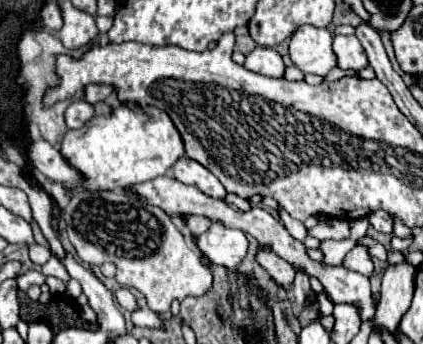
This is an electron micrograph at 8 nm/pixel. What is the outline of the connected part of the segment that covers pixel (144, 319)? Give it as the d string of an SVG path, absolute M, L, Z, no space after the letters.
M139 298L139 310L133 312L133 324L153 328L153 326L161 326L161 318L159 314L153 314L149 306L145 306L145 298Z

